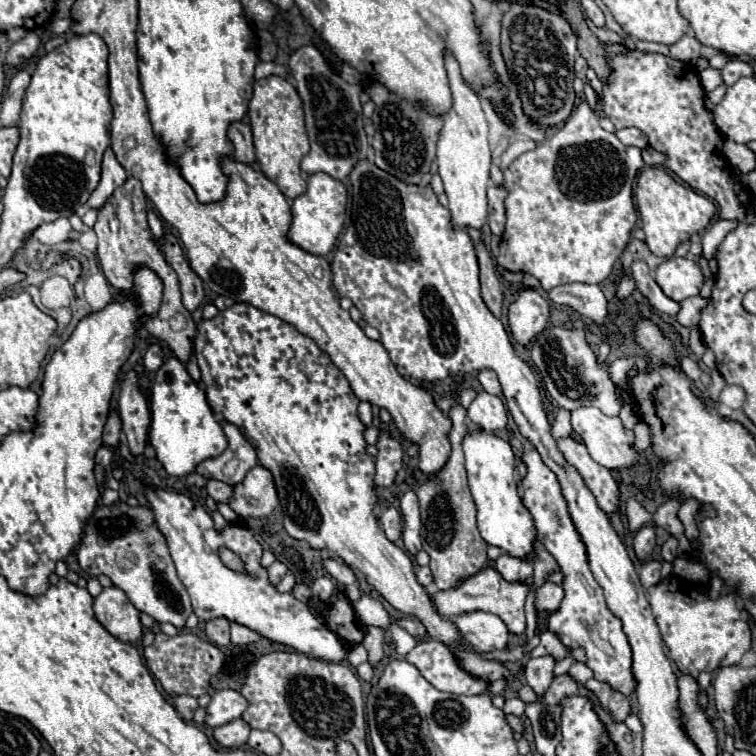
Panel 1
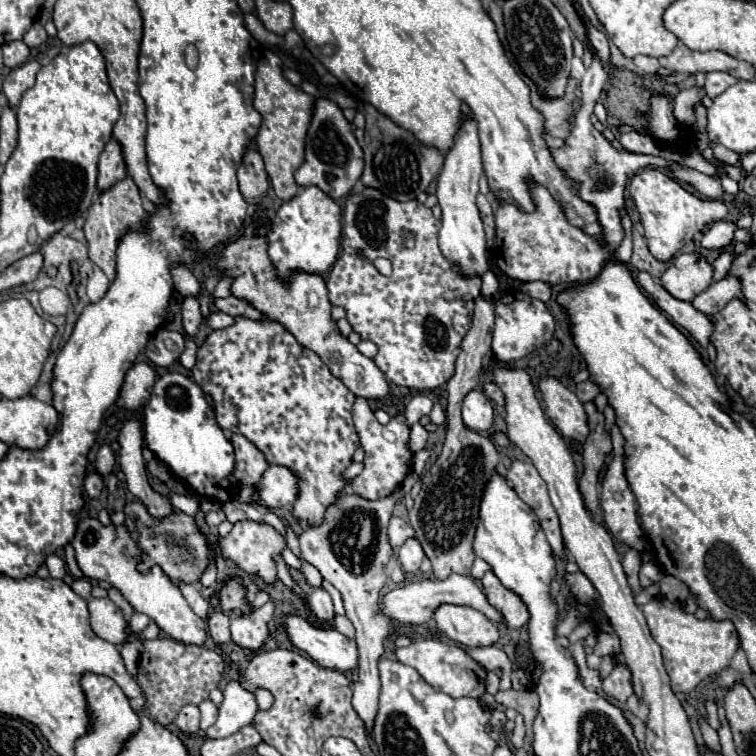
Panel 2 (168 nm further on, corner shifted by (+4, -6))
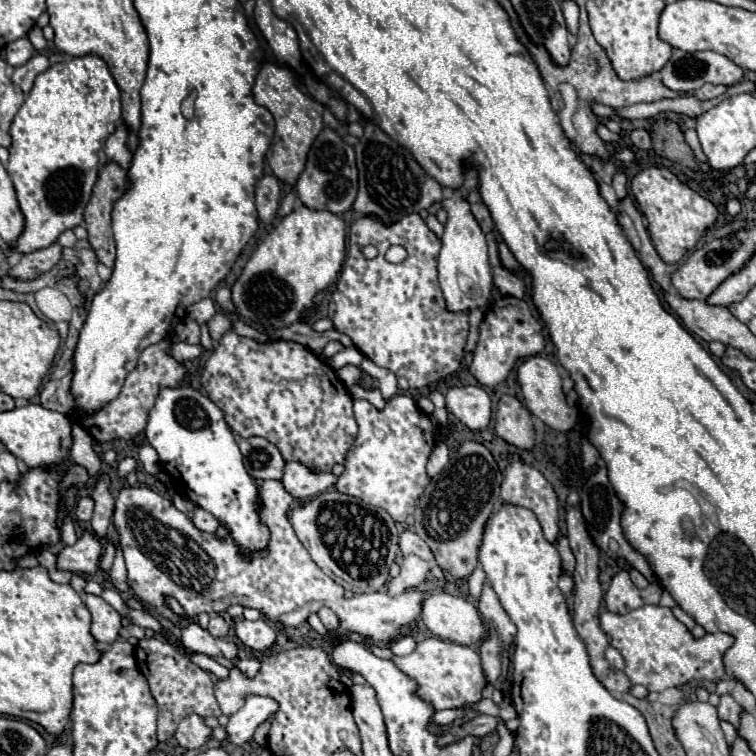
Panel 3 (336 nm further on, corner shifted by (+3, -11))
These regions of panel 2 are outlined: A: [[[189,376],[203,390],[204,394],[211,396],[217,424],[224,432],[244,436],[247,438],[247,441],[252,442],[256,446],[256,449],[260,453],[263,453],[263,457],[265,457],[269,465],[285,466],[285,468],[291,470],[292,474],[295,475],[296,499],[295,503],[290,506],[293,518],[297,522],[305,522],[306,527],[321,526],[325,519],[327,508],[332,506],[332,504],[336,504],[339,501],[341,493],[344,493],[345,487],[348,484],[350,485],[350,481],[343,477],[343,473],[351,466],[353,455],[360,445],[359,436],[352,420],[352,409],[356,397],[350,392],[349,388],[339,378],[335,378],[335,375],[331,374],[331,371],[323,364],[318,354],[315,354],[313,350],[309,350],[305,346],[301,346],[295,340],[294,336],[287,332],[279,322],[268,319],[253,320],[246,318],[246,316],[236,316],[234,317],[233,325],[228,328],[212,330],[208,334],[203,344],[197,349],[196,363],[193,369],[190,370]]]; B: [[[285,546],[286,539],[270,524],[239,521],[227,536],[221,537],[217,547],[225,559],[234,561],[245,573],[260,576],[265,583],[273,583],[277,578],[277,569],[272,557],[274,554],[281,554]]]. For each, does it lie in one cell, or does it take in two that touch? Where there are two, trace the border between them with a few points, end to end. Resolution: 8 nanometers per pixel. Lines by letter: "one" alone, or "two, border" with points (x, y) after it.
A: one
B: one

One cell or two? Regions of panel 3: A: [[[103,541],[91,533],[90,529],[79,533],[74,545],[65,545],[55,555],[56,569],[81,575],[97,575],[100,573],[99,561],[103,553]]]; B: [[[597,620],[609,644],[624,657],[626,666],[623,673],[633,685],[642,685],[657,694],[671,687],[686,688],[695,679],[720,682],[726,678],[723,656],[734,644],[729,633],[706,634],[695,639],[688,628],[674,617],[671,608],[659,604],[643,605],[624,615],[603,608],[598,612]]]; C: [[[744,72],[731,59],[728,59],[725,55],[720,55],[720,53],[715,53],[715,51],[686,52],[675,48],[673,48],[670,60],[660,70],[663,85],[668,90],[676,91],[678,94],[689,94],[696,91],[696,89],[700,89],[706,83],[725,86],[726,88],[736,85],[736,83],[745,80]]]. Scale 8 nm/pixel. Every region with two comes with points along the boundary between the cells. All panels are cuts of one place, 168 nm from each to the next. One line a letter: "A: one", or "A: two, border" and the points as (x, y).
A: one
B: one
C: one

